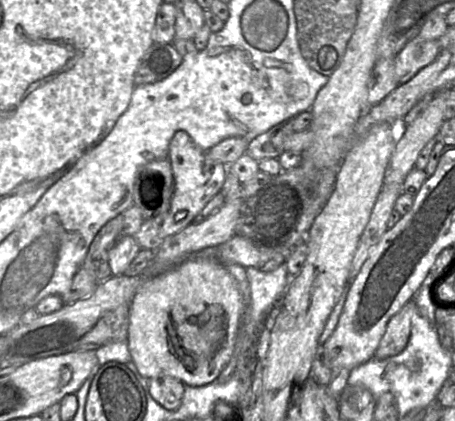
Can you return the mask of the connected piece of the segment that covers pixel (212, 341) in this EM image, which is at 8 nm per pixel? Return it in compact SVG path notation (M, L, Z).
M188 257L170 270L146 278L130 303L128 348L142 376L171 376L187 386L214 382L235 347L244 302L224 262Z

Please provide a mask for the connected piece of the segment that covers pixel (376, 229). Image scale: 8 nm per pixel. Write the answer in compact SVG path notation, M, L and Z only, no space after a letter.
M402 184L383 185L371 212L370 219L360 238L347 284L352 283L367 260L370 251L388 230L387 222L394 210L394 204L402 192Z

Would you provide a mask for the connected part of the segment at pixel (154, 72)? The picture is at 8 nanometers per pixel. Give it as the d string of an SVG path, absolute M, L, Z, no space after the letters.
M154 42L139 62L134 75L134 86L165 79L181 64L182 59L172 43Z

